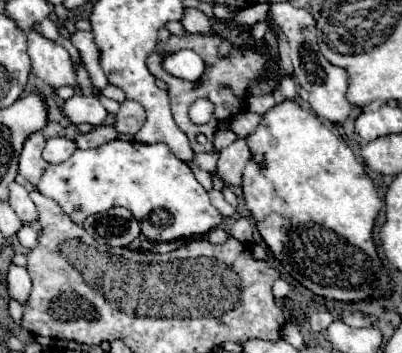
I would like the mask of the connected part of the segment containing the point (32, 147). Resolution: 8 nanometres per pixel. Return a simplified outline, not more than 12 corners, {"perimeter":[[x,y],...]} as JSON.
{"perimeter":[[40,132],[24,142],[20,174],[34,186],[48,166],[40,156],[46,140]]}

